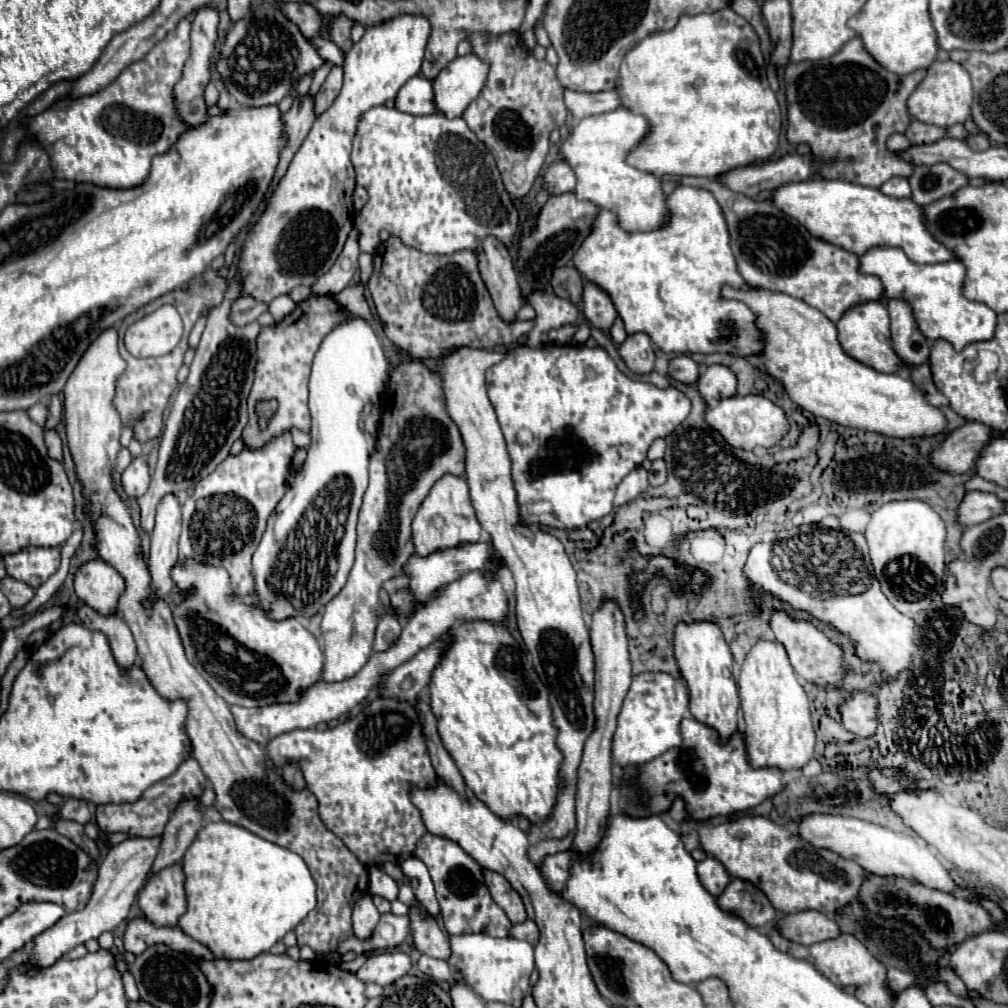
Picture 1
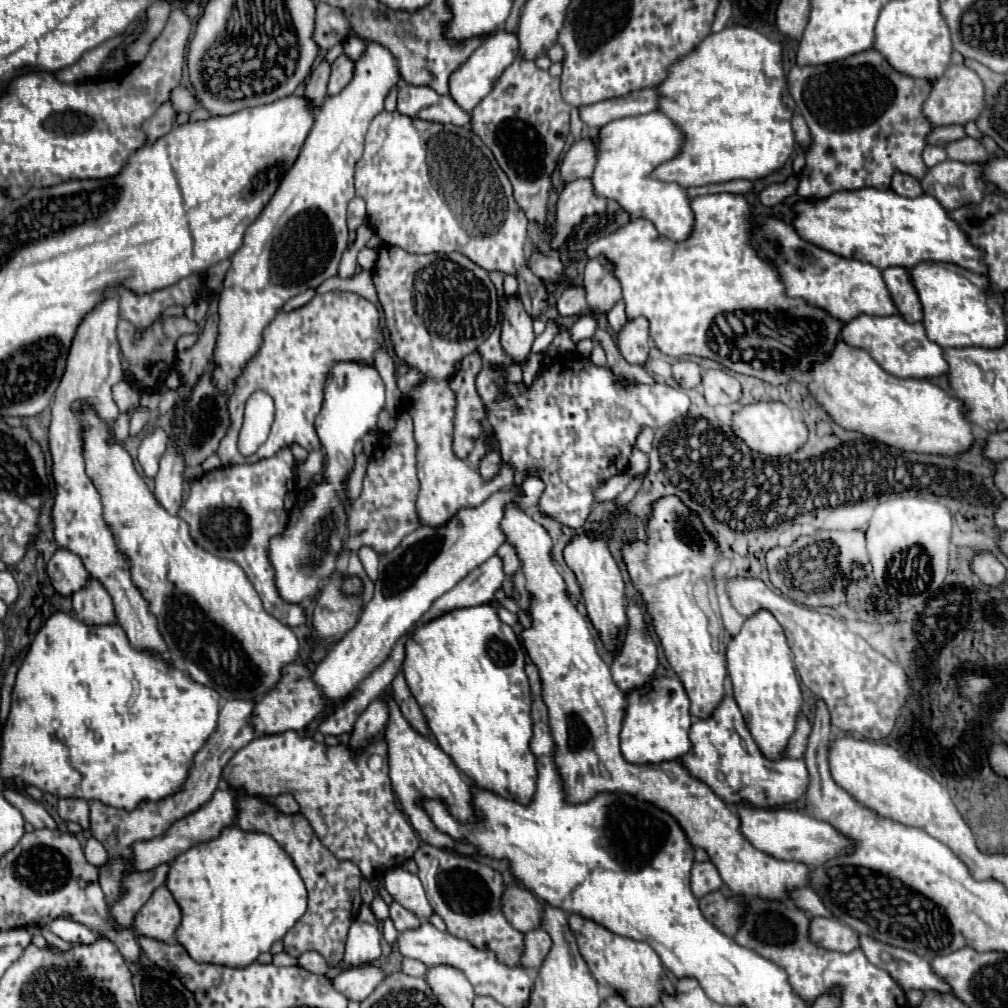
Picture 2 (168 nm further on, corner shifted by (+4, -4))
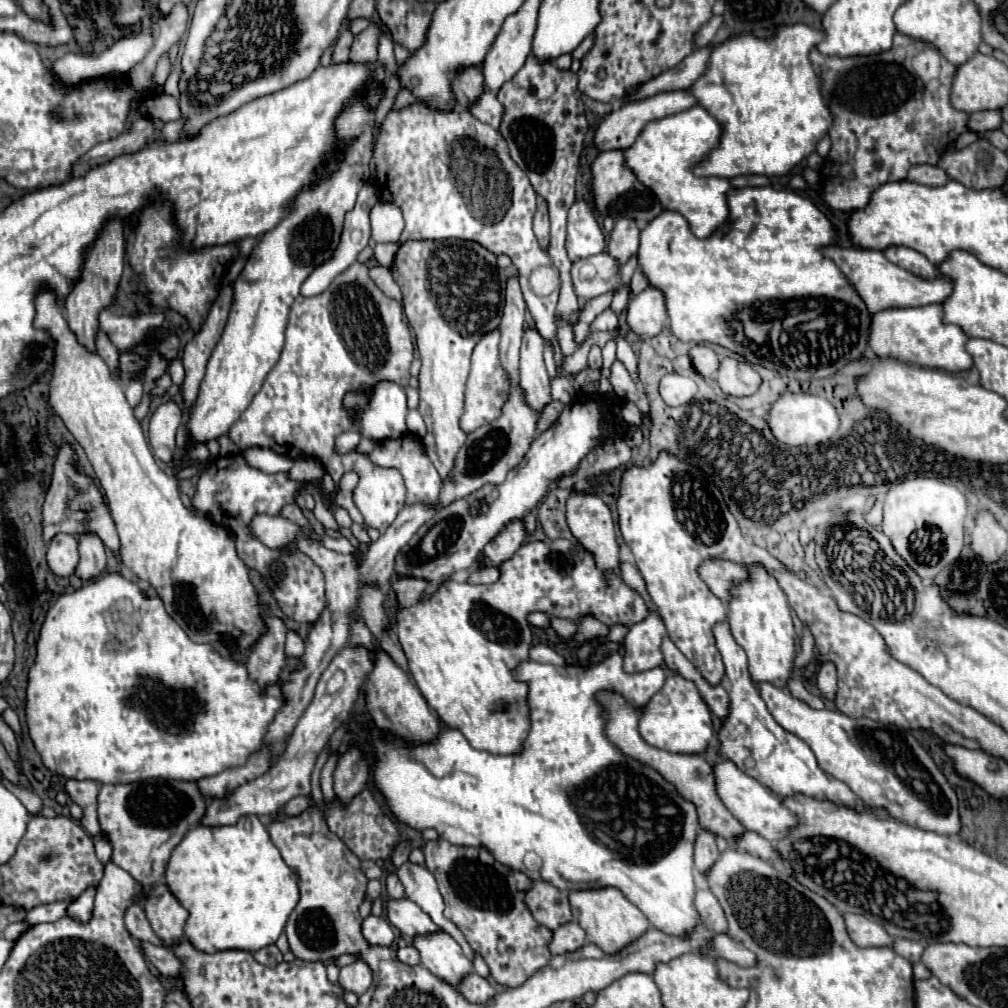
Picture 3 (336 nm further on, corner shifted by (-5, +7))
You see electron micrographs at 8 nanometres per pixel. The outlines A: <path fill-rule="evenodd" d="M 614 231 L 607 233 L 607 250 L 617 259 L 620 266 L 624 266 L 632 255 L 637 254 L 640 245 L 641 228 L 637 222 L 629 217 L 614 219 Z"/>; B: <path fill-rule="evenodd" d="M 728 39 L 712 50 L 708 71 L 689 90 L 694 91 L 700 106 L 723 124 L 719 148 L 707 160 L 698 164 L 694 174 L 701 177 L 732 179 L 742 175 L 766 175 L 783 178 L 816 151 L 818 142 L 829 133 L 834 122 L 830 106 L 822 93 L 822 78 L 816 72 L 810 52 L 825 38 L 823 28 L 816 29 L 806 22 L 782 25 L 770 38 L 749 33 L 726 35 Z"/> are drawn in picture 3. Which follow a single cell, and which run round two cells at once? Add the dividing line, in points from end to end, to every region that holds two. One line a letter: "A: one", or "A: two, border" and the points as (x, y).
A: one
B: one

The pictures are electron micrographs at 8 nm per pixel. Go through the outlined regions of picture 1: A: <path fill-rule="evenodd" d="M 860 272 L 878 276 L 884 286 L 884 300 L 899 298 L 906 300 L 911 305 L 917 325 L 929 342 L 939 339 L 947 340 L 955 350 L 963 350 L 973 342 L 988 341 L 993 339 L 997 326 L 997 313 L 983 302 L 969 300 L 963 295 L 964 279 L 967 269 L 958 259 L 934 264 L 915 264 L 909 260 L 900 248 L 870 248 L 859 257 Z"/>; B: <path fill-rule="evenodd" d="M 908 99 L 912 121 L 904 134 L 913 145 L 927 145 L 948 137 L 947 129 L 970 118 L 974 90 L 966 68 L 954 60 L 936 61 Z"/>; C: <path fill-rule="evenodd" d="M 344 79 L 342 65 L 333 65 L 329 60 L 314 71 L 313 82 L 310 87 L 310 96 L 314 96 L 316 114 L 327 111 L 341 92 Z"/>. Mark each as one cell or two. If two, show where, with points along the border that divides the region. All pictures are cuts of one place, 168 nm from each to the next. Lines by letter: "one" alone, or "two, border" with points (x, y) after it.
A: one
B: two, border (912, 119), (930, 123), (947, 128)
C: two, border (333, 65), (323, 81), (313, 95)

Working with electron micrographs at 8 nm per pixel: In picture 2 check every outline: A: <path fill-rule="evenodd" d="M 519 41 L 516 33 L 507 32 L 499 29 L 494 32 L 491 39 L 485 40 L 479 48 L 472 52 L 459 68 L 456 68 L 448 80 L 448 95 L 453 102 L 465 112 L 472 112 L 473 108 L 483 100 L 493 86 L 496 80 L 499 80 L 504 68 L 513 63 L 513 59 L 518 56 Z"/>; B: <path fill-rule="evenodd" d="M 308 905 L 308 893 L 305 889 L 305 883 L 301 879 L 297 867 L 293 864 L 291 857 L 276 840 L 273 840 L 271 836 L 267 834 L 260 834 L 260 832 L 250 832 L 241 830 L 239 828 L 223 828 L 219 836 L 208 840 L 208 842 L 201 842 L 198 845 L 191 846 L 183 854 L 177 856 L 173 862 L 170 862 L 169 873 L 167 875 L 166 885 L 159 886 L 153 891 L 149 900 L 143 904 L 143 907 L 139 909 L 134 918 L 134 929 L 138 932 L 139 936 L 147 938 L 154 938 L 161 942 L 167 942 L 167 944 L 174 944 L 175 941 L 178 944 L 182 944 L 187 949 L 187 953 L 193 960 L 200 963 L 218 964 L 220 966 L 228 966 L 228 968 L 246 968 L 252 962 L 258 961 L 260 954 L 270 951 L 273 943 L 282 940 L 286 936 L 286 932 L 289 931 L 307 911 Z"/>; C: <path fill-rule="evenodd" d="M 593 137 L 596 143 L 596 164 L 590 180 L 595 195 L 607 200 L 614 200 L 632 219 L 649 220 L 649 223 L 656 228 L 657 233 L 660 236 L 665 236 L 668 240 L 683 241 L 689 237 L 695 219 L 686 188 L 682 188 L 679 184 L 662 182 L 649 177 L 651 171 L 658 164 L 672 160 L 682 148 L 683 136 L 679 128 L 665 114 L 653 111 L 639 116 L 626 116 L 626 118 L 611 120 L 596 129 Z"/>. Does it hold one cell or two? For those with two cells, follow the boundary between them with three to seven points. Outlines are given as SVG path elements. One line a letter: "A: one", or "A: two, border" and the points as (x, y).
A: one
B: two, border (166, 885), (176, 901), (181, 914), (180, 922), (174, 932), (176, 940)
C: one

